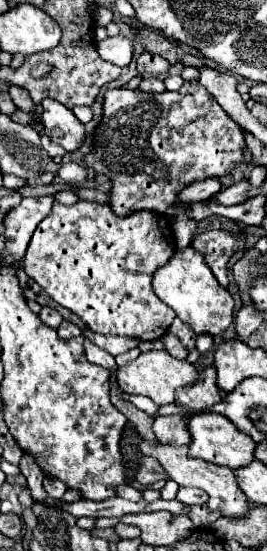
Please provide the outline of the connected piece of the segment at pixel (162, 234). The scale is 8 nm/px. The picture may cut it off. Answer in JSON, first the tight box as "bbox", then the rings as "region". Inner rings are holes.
{"bbox":[24,201,176,341],"region":[[[54,201],[50,215],[36,227],[24,255],[24,271],[34,279],[56,303],[78,315],[90,331],[102,335],[124,335],[140,341],[160,339],[176,313],[162,303],[152,291],[152,275],[176,251],[172,227],[162,213],[136,211],[128,217],[116,217],[108,205],[96,201],[78,201],[74,205],[60,205]]]}

